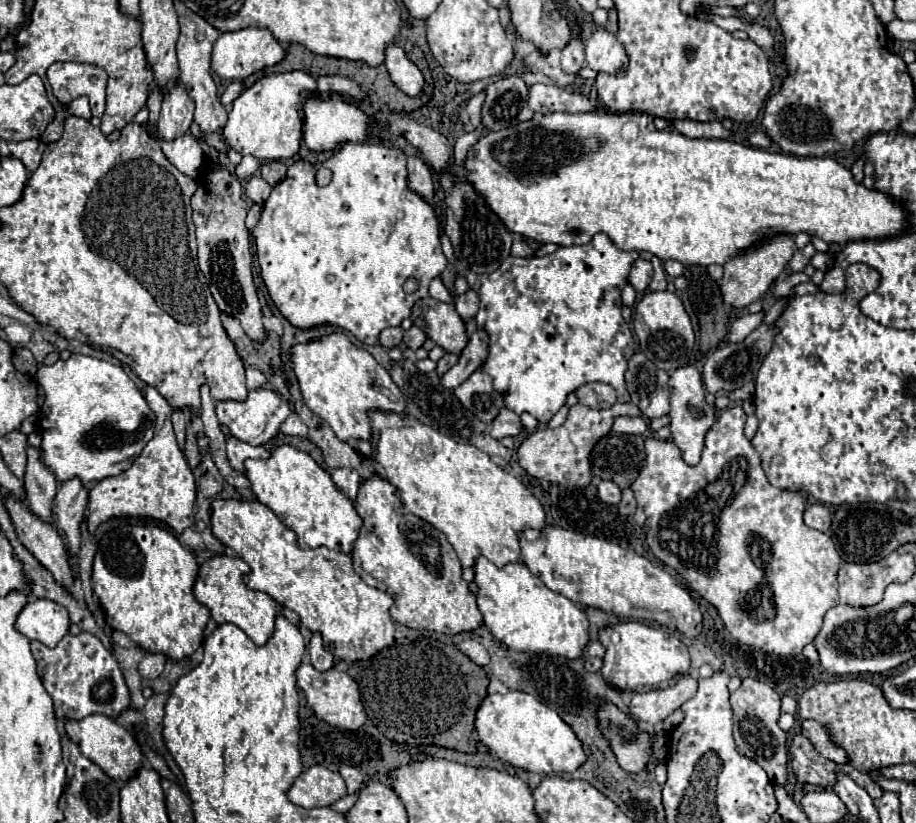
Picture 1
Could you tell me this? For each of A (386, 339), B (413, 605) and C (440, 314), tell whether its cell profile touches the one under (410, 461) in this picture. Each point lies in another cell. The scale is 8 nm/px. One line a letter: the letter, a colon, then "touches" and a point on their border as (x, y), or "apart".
A: apart
B: touches (423, 520)
C: apart

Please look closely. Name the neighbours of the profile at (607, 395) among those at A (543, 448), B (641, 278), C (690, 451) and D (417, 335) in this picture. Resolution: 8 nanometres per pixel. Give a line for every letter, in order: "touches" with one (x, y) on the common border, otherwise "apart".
A: touches (595, 408)
B: apart
C: apart
D: apart

